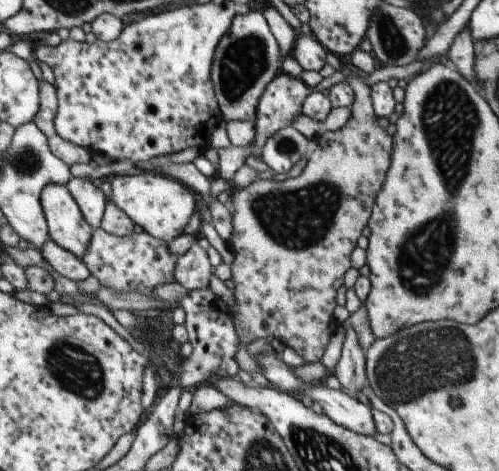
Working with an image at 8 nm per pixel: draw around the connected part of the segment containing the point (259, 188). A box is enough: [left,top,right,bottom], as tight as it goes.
[228,68,395,364]

